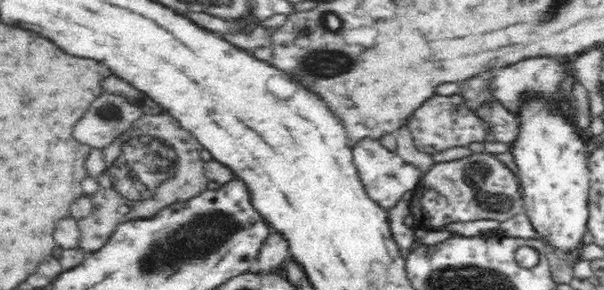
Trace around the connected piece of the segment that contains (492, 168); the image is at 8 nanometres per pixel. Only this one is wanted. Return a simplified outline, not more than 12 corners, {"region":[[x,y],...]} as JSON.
{"region":[[473,153],[426,171],[412,228],[524,214],[518,173]]}

